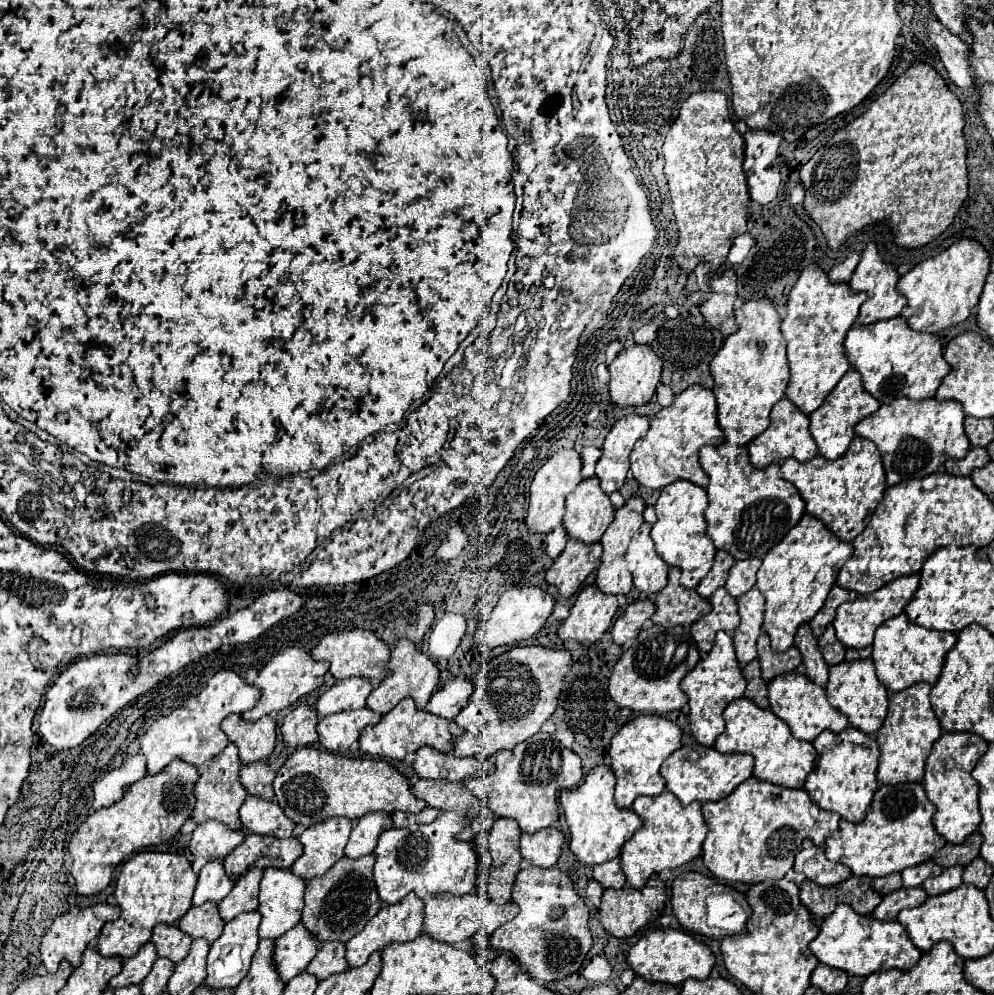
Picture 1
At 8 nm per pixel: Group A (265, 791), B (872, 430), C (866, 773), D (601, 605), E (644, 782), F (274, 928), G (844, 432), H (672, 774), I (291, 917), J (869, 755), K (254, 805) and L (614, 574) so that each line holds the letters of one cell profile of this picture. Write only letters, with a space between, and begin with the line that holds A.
A
B
C J
D
E
F I
G
H
K
L

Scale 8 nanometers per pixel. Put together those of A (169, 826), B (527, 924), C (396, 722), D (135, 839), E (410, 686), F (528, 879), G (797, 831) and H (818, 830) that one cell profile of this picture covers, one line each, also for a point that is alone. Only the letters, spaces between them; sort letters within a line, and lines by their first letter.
A D
B F
C
E
G H

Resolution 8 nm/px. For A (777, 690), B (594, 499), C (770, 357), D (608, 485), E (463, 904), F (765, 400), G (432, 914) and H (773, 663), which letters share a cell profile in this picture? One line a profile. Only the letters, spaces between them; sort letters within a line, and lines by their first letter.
A
B
C F
D
E G
H

